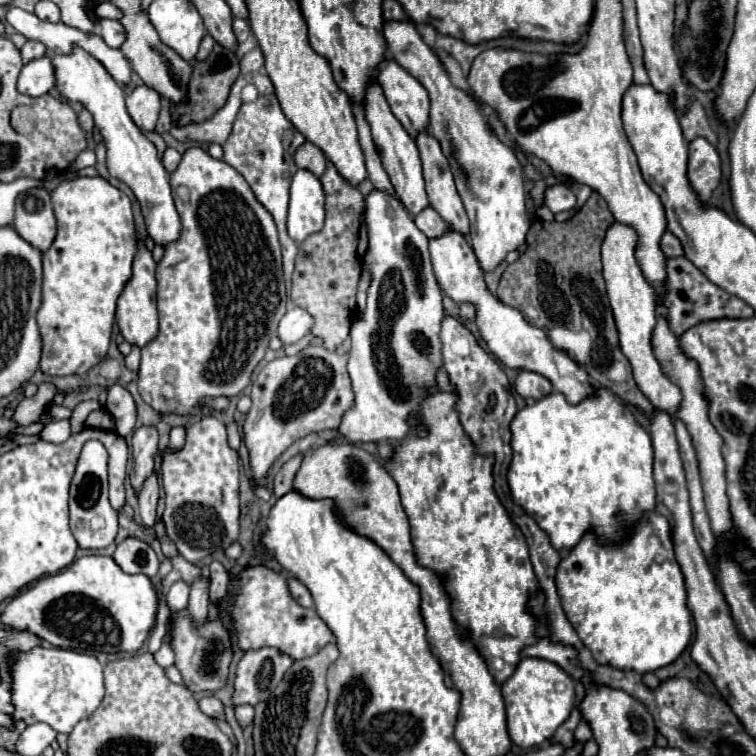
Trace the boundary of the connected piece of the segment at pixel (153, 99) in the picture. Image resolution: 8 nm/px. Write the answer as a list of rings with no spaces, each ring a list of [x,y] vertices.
[[[145,84],[139,88],[133,88],[133,92],[127,94],[127,112],[133,118],[133,122],[147,134],[155,130],[157,116],[159,116],[159,94]]]

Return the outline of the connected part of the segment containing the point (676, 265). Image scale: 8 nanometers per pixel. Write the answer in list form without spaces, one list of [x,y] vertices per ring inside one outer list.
[[[669,258],[667,260],[667,278],[663,282],[663,300],[661,306],[667,310],[665,320],[673,334],[683,334],[687,328],[695,326],[703,320],[713,318],[747,318],[753,316],[755,310],[737,296],[727,294],[723,288],[711,284],[687,258]]]

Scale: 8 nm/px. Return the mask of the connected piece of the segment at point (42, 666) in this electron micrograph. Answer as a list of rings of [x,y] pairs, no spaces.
[[[39,646],[19,656],[11,664],[11,670],[15,676],[13,684],[15,718],[27,720],[27,724],[47,722],[57,732],[69,734],[73,726],[79,720],[87,718],[105,696],[103,666],[95,656],[79,654],[75,650]]]

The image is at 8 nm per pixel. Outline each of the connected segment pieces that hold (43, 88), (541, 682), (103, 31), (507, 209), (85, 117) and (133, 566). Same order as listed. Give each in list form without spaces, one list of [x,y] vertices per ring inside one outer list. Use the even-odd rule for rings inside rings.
[[[41,56],[27,62],[17,82],[19,92],[29,96],[43,96],[53,86],[55,86],[55,66],[49,56]]]
[[[521,658],[501,690],[507,708],[509,738],[521,748],[533,748],[547,742],[575,706],[575,682],[571,676],[567,676],[557,664],[541,658]]]
[[[101,18],[99,22],[99,34],[101,38],[105,40],[107,46],[111,48],[119,48],[125,40],[125,32],[123,32],[123,26],[117,22],[117,20],[107,20],[107,18]]]
[[[387,20],[383,26],[383,38],[387,50],[397,64],[401,64],[411,76],[415,76],[431,98],[431,128],[439,140],[443,154],[451,164],[457,192],[463,198],[465,210],[471,222],[471,246],[483,272],[491,272],[511,250],[517,250],[529,232],[531,220],[525,210],[523,168],[515,154],[503,146],[491,132],[481,116],[475,100],[463,90],[455,88],[441,66],[435,52],[421,40],[413,22]]]
[[[87,108],[81,110],[81,114],[79,114],[79,122],[81,122],[81,126],[83,126],[85,132],[87,132],[89,148],[93,148],[93,146],[95,146],[95,144],[93,144],[93,138],[91,138],[91,130],[93,130],[93,116],[91,116],[91,112],[89,112]]]
[[[127,538],[121,544],[117,544],[113,560],[127,574],[145,574],[153,578],[159,570],[159,560],[153,548],[147,542],[137,538]]]

